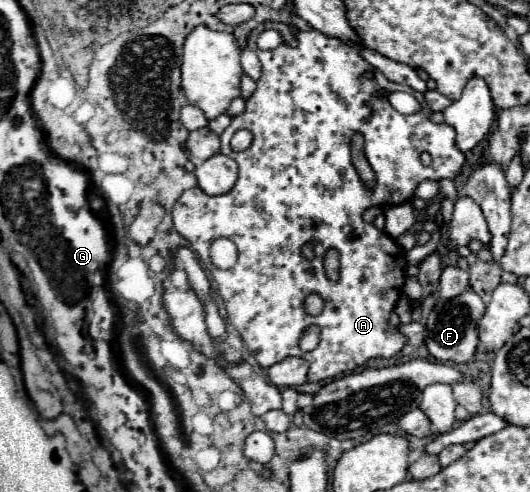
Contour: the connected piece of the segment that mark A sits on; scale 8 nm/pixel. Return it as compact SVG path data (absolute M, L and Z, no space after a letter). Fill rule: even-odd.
M264 22L252 30L248 48L258 54L262 62L262 76L256 82L256 92L246 100L246 110L240 116L234 116L230 126L220 136L220 150L238 164L238 180L234 188L222 196L208 196L200 188L186 190L172 210L174 226L200 256L202 266L212 272L216 292L226 306L228 324L240 332L256 362L262 368L268 368L276 362L282 362L286 356L298 356L310 364L308 380L322 382L340 374L348 374L356 370L356 366L366 364L370 358L390 358L400 352L406 342L406 338L388 322L388 314L394 310L406 280L404 254L394 238L364 224L362 212L372 206L408 202L418 184L424 180L458 176L464 166L464 154L454 144L454 128L444 122L430 122L428 116L432 110L428 108L424 94L414 92L404 84L386 80L382 72L372 70L370 64L358 56L356 48L344 40L330 38L318 30L306 30L296 36L282 22ZM268 28L280 32L282 44L272 50L260 50L256 40ZM364 72L372 72L374 76L366 78ZM380 88L412 94L420 102L420 110L414 114L396 112L388 100L374 96L374 92ZM240 128L250 128L252 144L242 152L234 152L230 148L230 138ZM356 132L364 134L364 154L376 176L374 188L368 188L362 182L352 164L350 140ZM422 152L432 156L430 166L420 162ZM218 238L230 238L236 244L238 264L234 268L220 270L212 264L210 246ZM308 242L312 242L314 252L310 260L302 256L302 248ZM328 248L336 248L340 252L338 280L326 280L324 256ZM312 292L320 294L324 300L324 310L320 316L310 316L304 310L304 298ZM310 324L320 326L320 344L312 352L302 352L298 340L302 330Z

